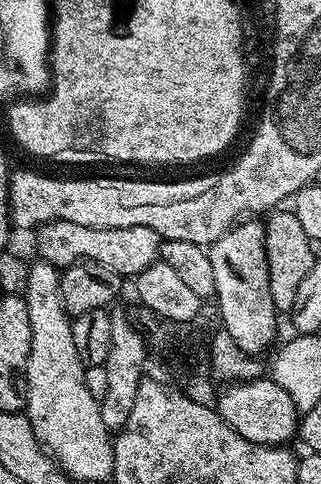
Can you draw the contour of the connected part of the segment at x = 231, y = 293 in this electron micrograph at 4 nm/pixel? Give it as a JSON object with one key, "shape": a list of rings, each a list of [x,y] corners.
{"shape":[[[241,219],[227,229],[224,234],[207,246],[208,258],[210,259],[210,268],[214,270],[214,302],[220,308],[219,324],[242,351],[260,355],[263,349],[271,350],[273,348],[272,340],[276,337],[276,316],[278,310],[274,303],[274,295],[270,287],[270,263],[268,262],[268,246],[270,244],[270,233],[260,219]]]}

